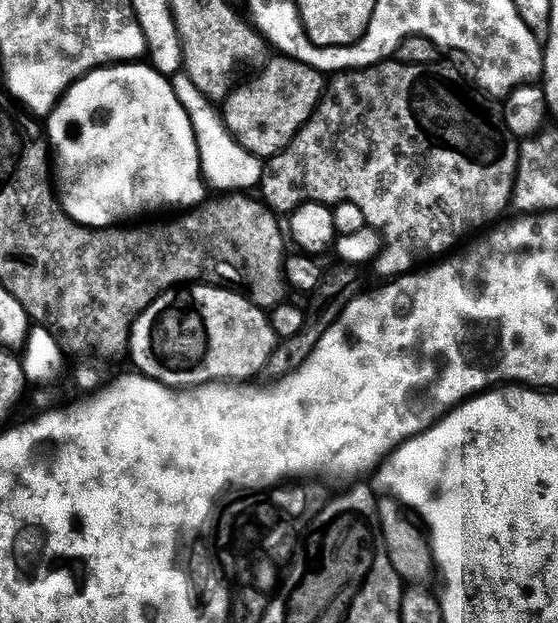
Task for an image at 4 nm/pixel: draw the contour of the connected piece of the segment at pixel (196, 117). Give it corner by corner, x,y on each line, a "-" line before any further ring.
179,73
173,76
174,92
184,105
184,113
192,121
192,129
196,137
198,146
198,156
202,162
202,177
211,188
214,187
218,193
250,193
261,184
263,160
252,154
251,151
245,151
239,143
234,140
233,135
226,127
226,120
223,112
215,104
210,102
196,85
192,85
192,77
185,73

